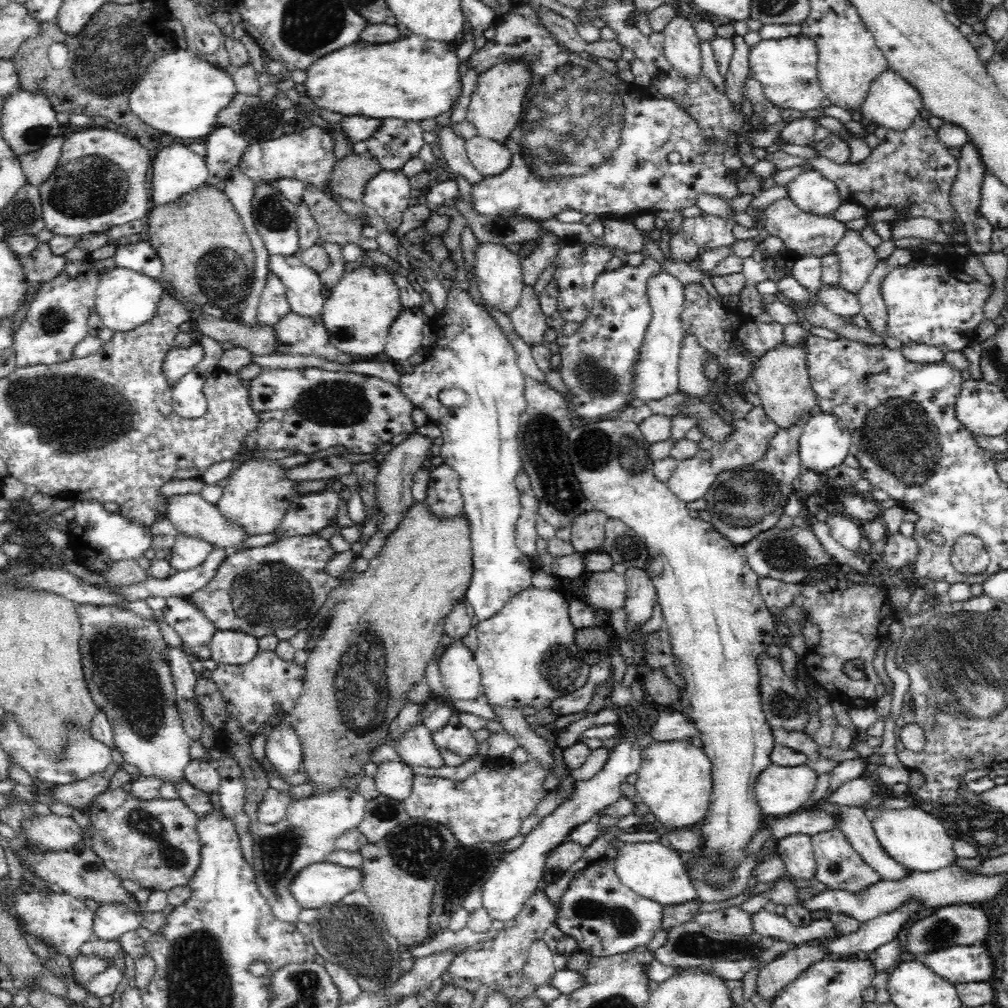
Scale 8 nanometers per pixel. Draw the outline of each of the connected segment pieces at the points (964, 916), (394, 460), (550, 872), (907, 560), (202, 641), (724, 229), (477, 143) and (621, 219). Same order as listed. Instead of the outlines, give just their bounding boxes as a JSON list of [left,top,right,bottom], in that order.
[[906,903,990,962],[356,433,432,560],[542,841,585,883],[880,531,918,570],[163,597,216,651],[681,212,736,251],[465,135,513,178],[594,215,645,252]]

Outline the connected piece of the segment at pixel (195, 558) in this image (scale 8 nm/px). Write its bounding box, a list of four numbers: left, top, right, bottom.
[171,533,213,572]

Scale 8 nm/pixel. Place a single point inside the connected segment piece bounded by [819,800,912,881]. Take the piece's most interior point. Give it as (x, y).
(851, 822)

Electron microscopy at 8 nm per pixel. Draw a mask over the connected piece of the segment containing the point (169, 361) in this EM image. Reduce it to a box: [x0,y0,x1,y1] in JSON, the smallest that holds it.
[162,343,204,386]

